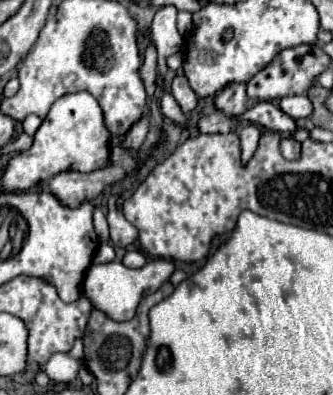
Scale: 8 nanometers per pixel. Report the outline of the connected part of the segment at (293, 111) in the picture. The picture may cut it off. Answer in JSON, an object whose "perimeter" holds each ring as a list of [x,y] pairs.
{"perimeter":[[[290,95],[290,97],[284,97],[280,101],[280,109],[286,115],[290,115],[292,119],[304,119],[304,117],[308,117],[314,111],[308,95]]]}

